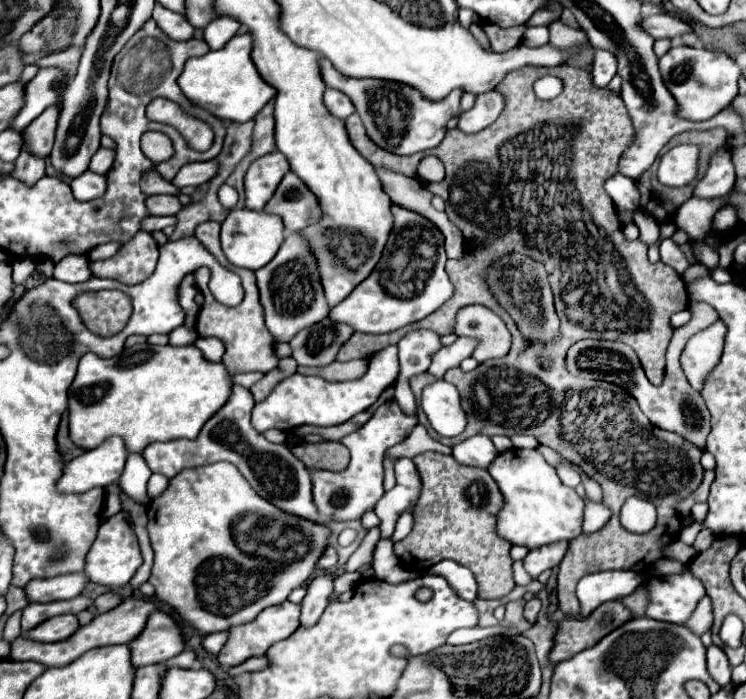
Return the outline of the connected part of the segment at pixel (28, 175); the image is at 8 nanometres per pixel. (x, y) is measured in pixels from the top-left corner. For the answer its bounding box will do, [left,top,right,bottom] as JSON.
[13,150,45,184]

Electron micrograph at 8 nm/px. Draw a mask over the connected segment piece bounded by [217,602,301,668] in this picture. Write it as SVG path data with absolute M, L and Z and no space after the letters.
M285 602L285 604L279 604L279 606L265 608L261 612L261 616L257 616L257 620L253 620L253 622L241 624L237 628L229 628L229 642L219 652L219 656L217 656L219 662L225 668L231 668L231 666L245 662L251 656L263 656L275 642L289 638L299 628L299 616L301 616L301 606L293 604L293 602Z

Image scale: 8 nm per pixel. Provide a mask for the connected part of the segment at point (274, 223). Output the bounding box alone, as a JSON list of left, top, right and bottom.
[221,208,283,270]

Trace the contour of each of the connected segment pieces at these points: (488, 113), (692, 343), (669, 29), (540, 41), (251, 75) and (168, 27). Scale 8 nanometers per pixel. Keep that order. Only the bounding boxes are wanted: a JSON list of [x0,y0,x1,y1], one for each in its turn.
[[459,92,505,134],[681,320,727,392],[641,12,691,40],[521,26,549,46],[179,34,277,122],[153,4,195,42]]

